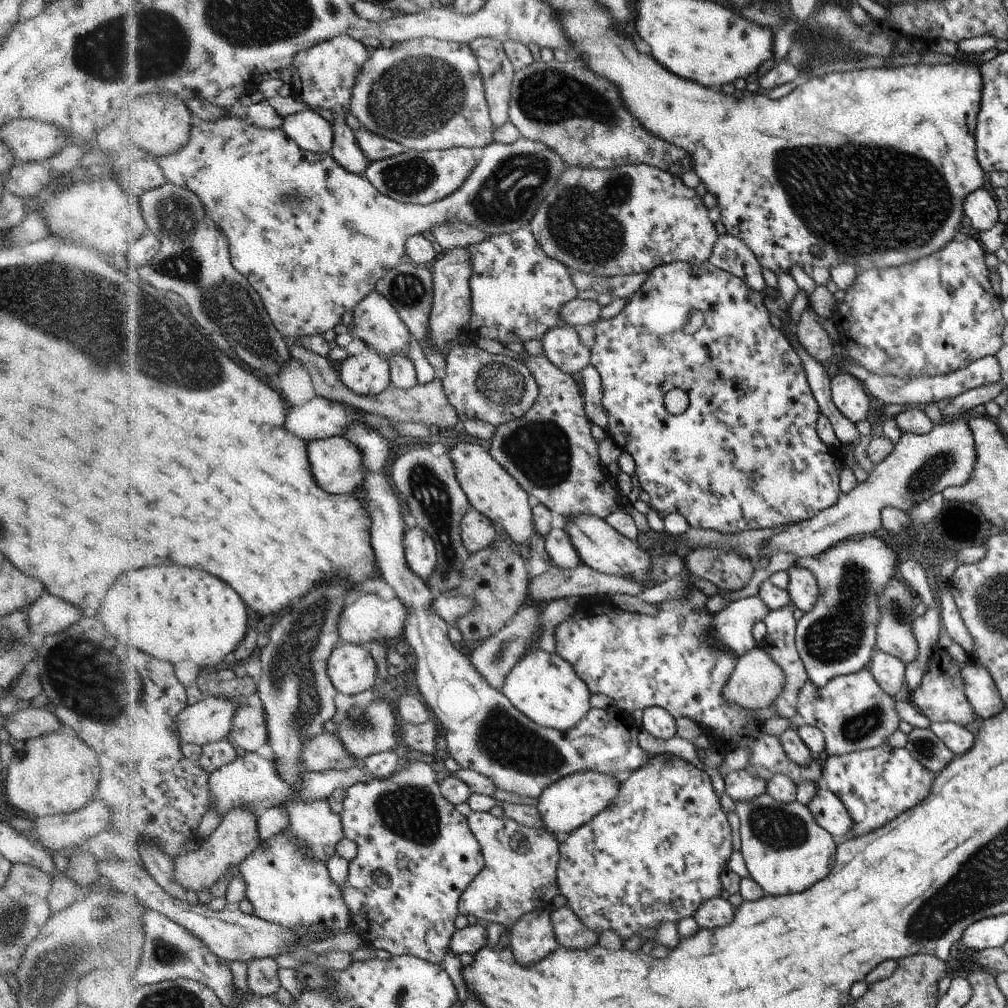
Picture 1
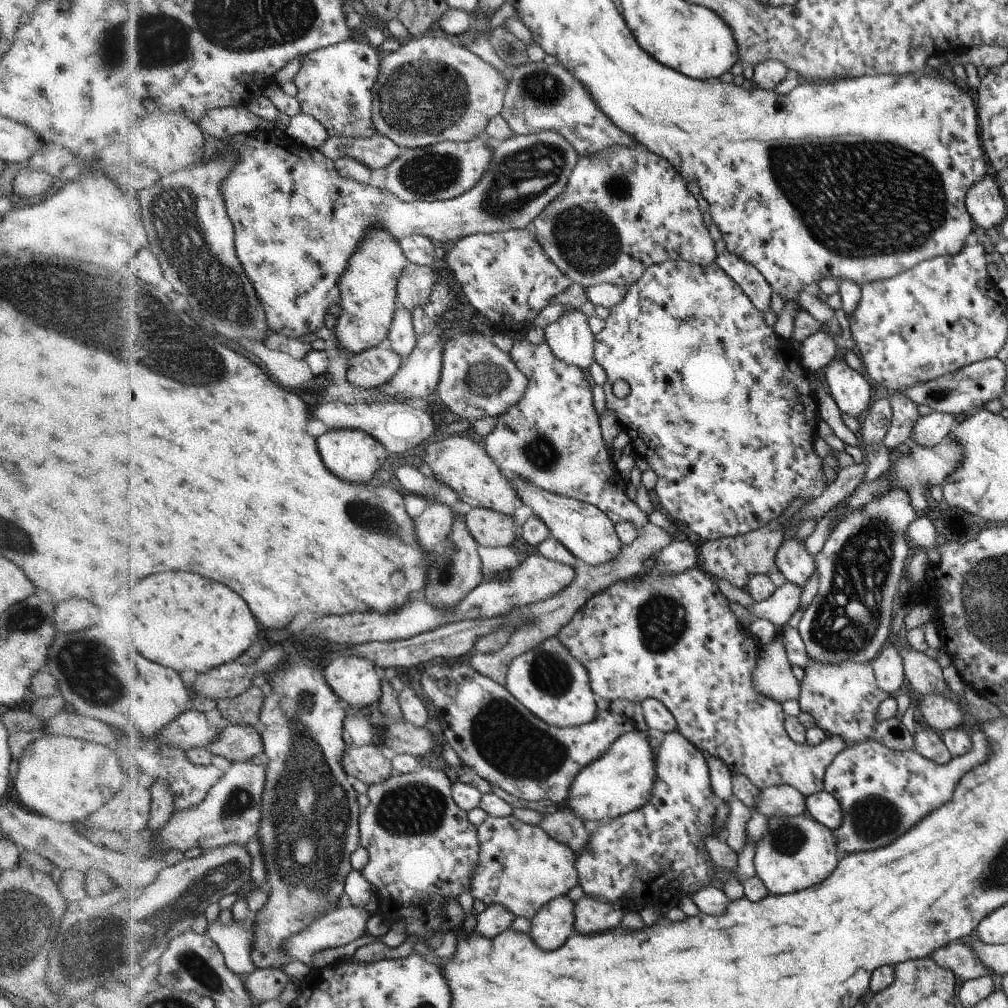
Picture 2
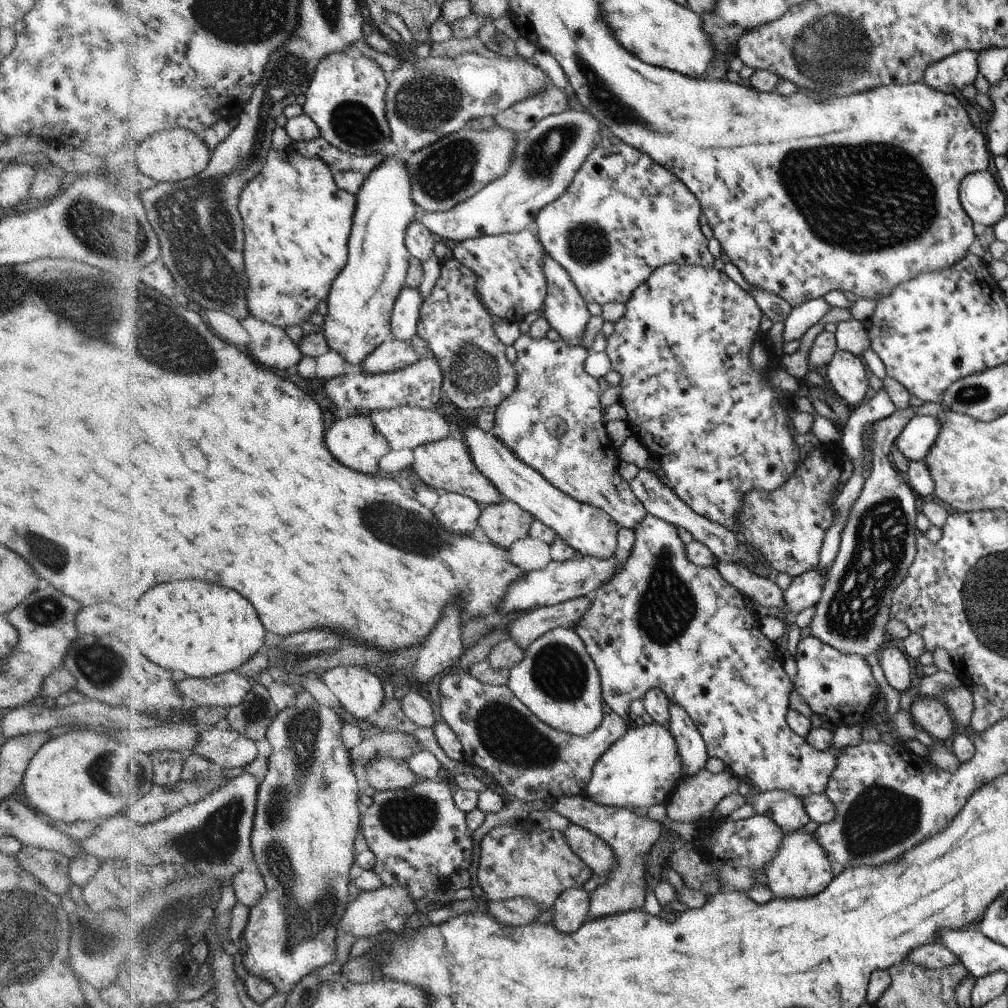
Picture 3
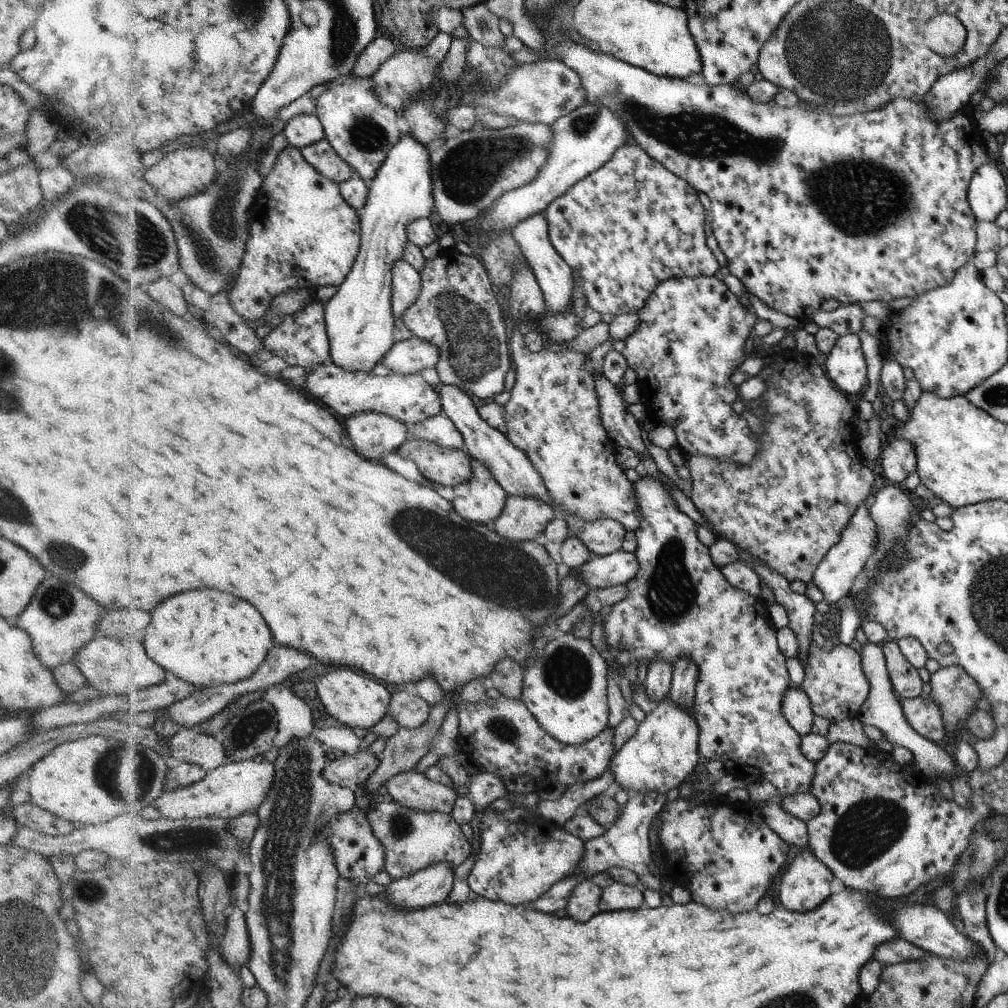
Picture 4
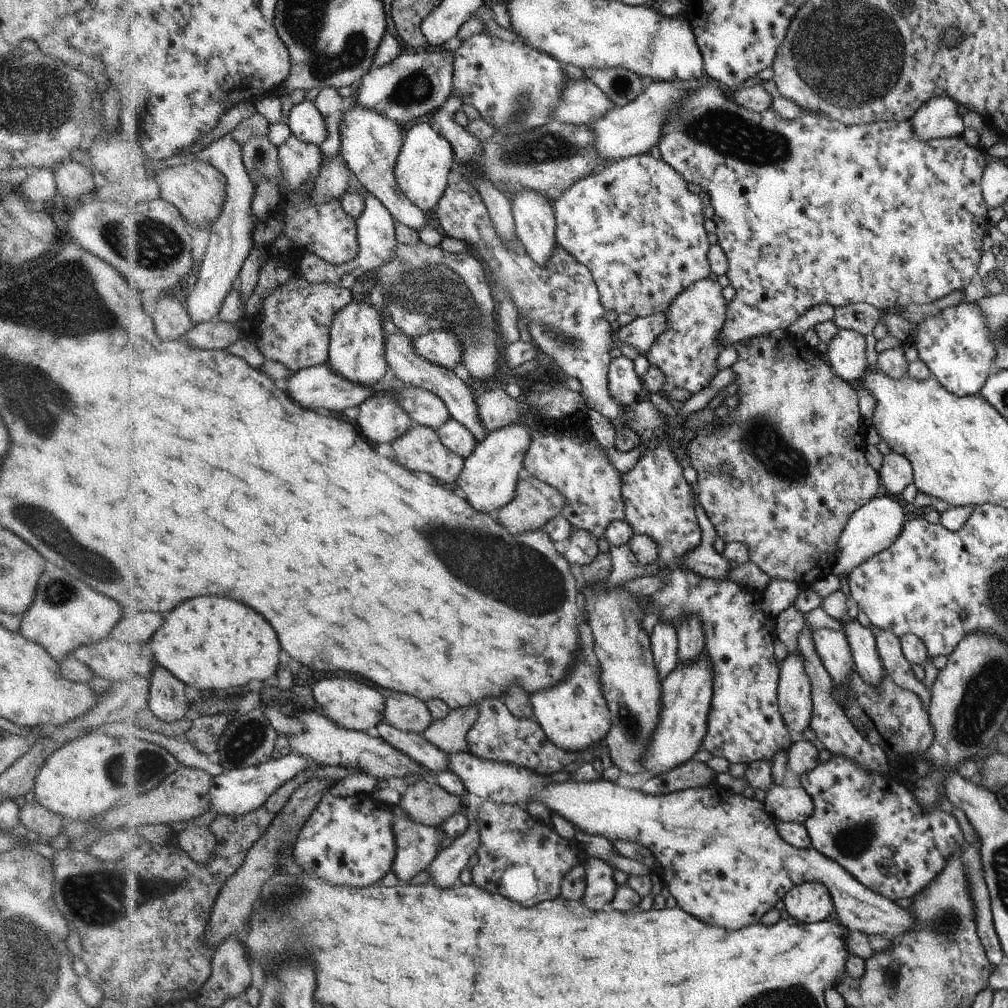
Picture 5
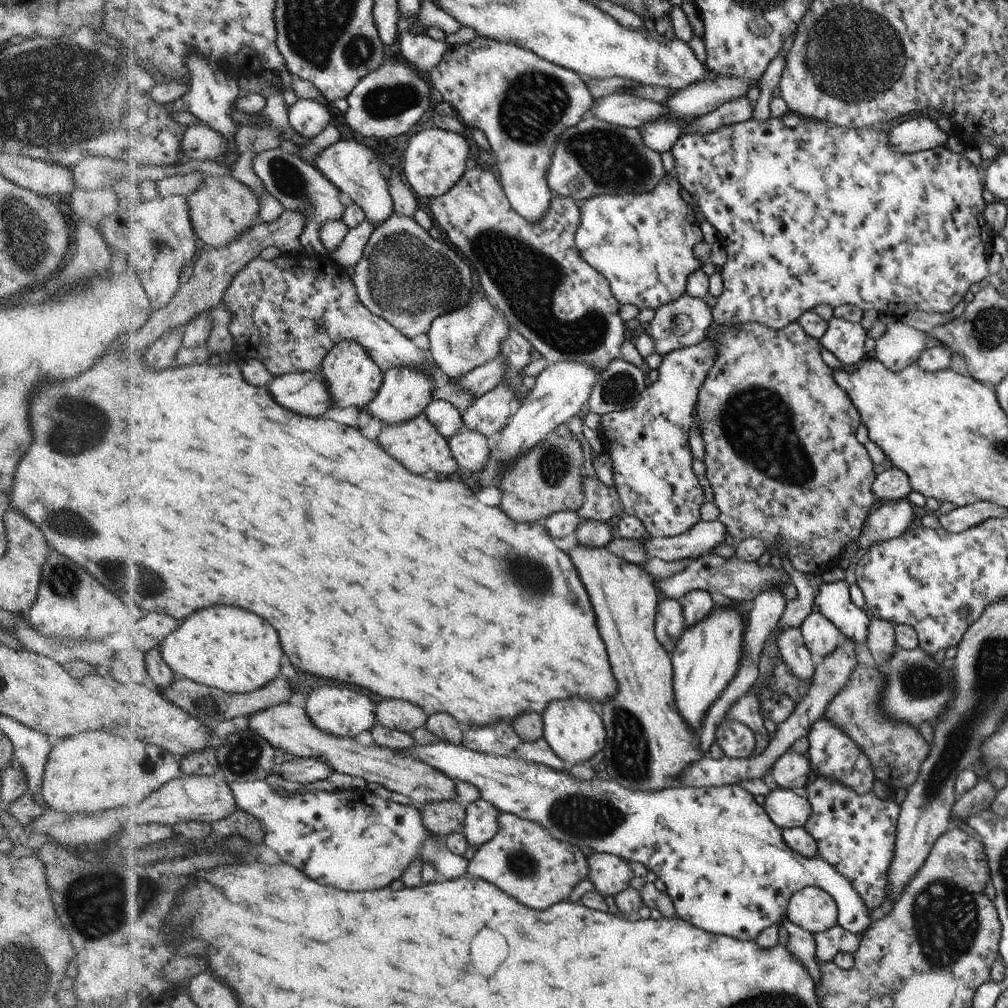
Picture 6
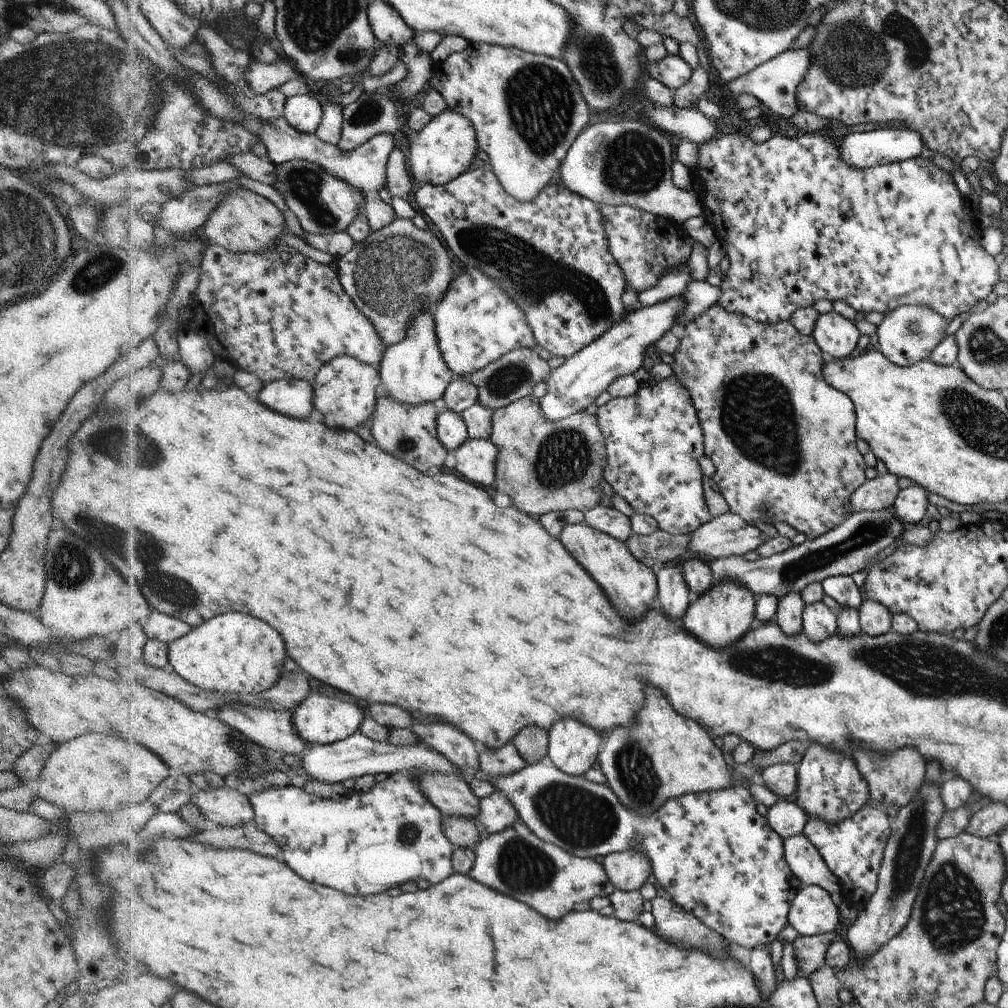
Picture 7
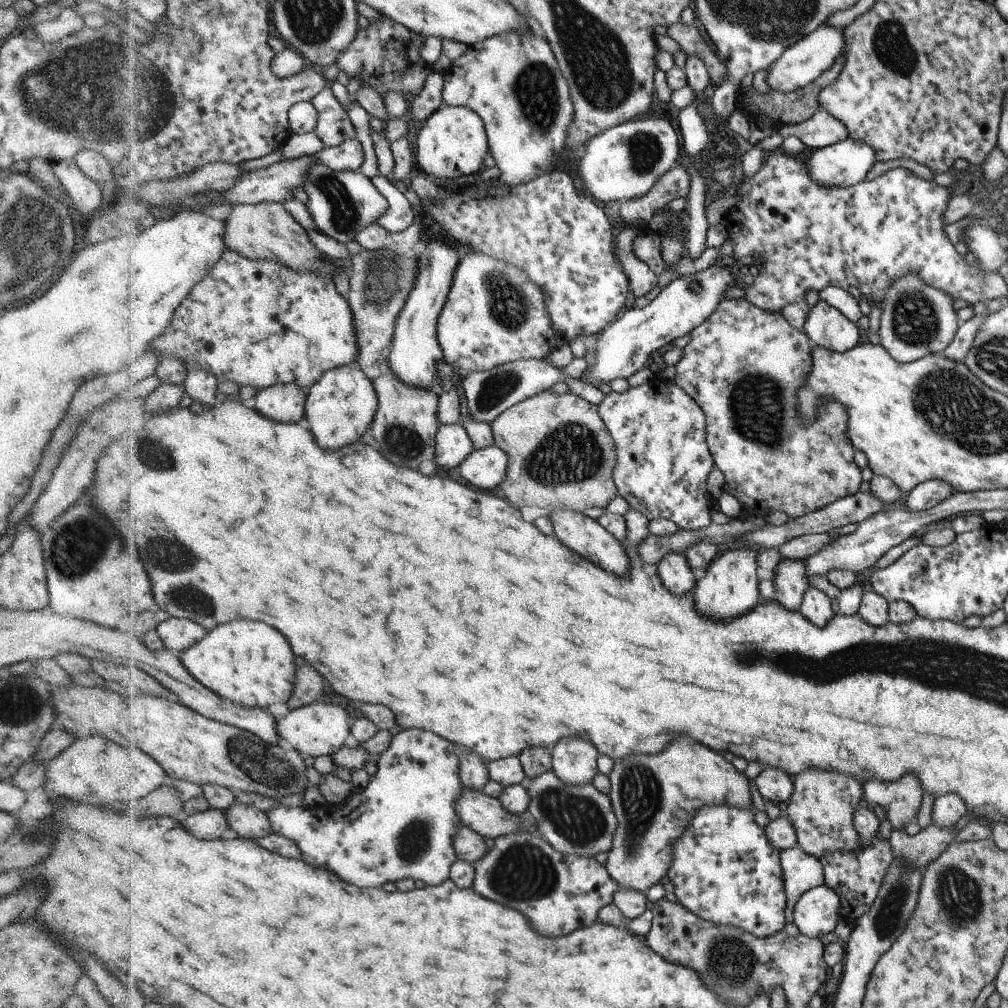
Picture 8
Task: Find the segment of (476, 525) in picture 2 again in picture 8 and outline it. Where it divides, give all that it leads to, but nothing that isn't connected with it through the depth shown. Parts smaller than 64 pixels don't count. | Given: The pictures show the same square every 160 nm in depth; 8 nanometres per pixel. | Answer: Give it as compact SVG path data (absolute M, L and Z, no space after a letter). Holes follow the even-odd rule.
M546 389L534 396L525 398L522 402L515 404L505 410L495 421L491 422L493 439L498 448L503 449L509 457L508 474L505 476L504 482L500 484L497 490L502 490L507 501L510 500L514 506L538 506L544 510L551 510L554 507L564 507L573 511L588 511L591 508L598 507L603 509L608 503L619 494L616 481L613 479L613 472L617 466L617 451L613 436L609 433L605 421L601 419L599 405L590 403L577 395L568 393L553 393L550 389Z

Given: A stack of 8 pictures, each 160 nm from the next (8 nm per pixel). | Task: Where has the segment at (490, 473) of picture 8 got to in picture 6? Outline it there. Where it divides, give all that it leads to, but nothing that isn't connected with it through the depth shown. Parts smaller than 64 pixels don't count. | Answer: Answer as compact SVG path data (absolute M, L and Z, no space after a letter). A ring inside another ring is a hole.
M466 426L448 439L453 457L466 476L475 477L486 468L489 456L492 454L492 451L488 449L486 439L483 433Z

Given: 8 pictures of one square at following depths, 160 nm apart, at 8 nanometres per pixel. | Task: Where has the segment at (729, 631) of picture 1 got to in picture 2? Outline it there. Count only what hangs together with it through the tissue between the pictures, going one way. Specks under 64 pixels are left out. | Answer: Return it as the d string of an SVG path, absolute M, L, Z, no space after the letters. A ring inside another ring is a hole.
M787 581L784 586L777 588L774 595L767 600L754 602L752 608L748 608L748 611L754 617L768 620L780 629L798 610L803 609L800 606L802 590L803 588L800 588L800 586L794 586Z

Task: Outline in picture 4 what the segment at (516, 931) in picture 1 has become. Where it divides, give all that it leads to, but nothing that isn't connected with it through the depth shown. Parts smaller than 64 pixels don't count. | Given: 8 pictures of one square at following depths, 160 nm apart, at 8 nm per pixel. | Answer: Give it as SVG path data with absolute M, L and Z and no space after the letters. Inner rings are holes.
M585 879L576 884L568 896L568 905L566 910L568 914L578 920L578 922L586 922L590 920L594 914L601 911L601 896L604 890L592 882L591 879Z

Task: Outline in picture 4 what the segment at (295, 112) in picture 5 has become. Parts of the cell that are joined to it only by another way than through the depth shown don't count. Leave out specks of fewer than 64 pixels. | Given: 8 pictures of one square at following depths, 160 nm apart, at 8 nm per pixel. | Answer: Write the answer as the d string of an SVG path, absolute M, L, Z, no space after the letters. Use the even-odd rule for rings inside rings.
M302 115L294 118L284 130L288 140L296 148L302 149L327 139L326 128L316 115Z

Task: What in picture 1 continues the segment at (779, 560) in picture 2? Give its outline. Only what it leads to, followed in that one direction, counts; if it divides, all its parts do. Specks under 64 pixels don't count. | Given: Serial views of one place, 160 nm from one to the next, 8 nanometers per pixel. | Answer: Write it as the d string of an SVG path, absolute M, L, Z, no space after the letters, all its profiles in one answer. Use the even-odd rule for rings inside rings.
M790 567L788 569L788 594L791 601L804 613L812 611L820 599L820 586L816 574L807 567Z

